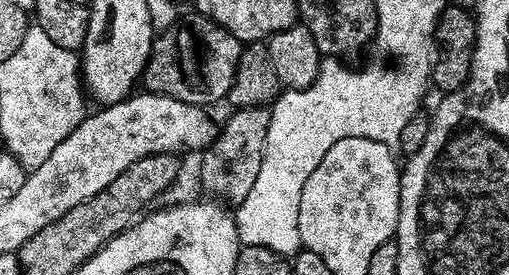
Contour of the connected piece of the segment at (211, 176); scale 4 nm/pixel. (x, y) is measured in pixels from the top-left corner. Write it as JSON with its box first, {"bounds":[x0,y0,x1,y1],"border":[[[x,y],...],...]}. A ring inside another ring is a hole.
{"bounds":[199,106,269,205],"border":[[[268,106],[236,108],[232,112],[234,115],[225,124],[223,122],[220,124],[213,143],[199,155],[201,187],[209,194],[206,196],[225,205],[236,205],[245,200],[247,193],[251,193],[255,177],[259,177],[259,165],[265,152],[269,112]]]}

